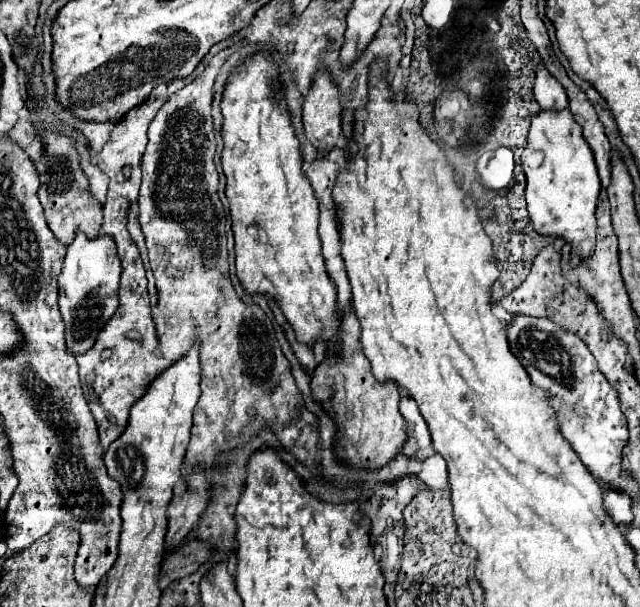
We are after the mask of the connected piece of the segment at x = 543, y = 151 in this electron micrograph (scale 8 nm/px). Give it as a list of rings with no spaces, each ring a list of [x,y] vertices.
[[[541,63],[535,67],[533,93],[537,103],[541,105],[541,111],[531,119],[527,147],[521,155],[527,179],[525,199],[529,219],[541,235],[559,235],[569,241],[573,245],[571,261],[573,265],[577,265],[577,261],[583,261],[585,257],[589,257],[589,253],[593,253],[595,245],[595,205],[601,191],[597,165],[593,159],[593,151],[583,139],[581,125],[567,109],[565,89]]]

